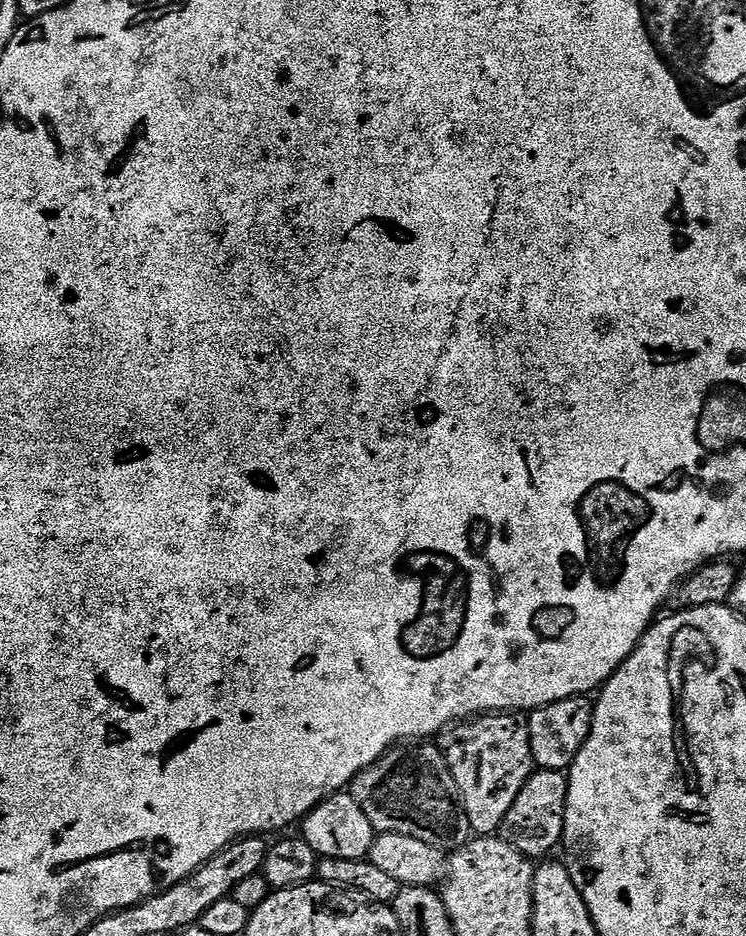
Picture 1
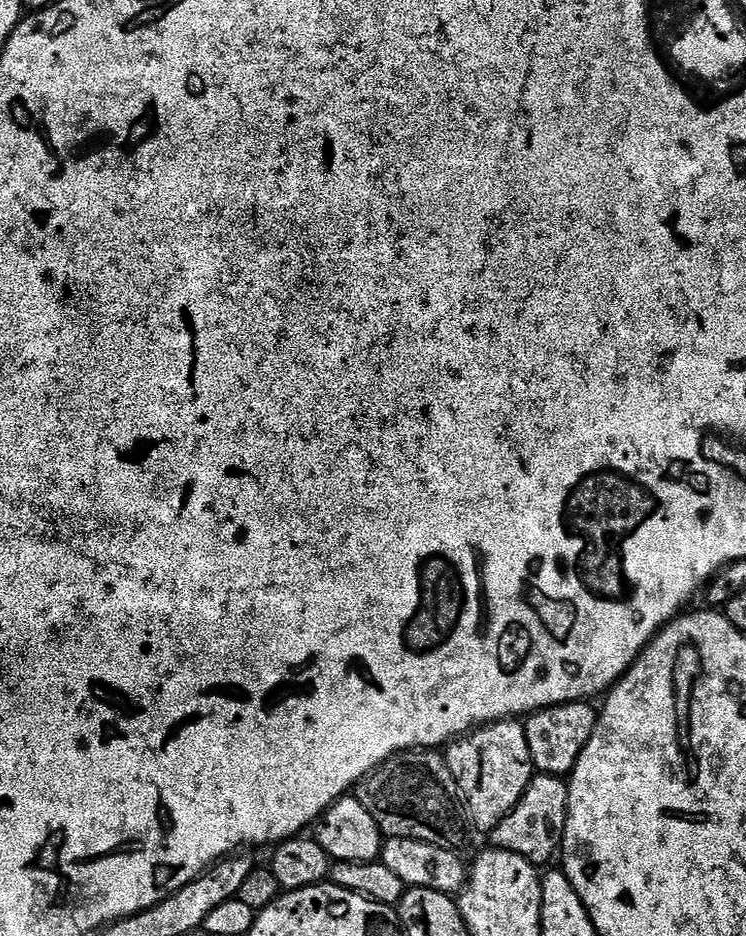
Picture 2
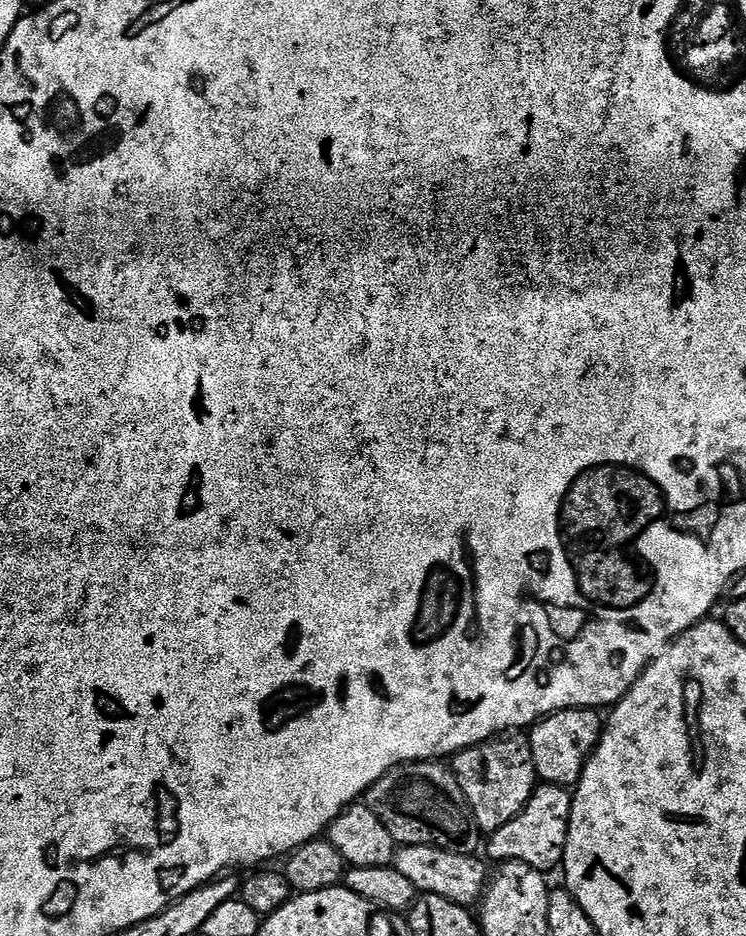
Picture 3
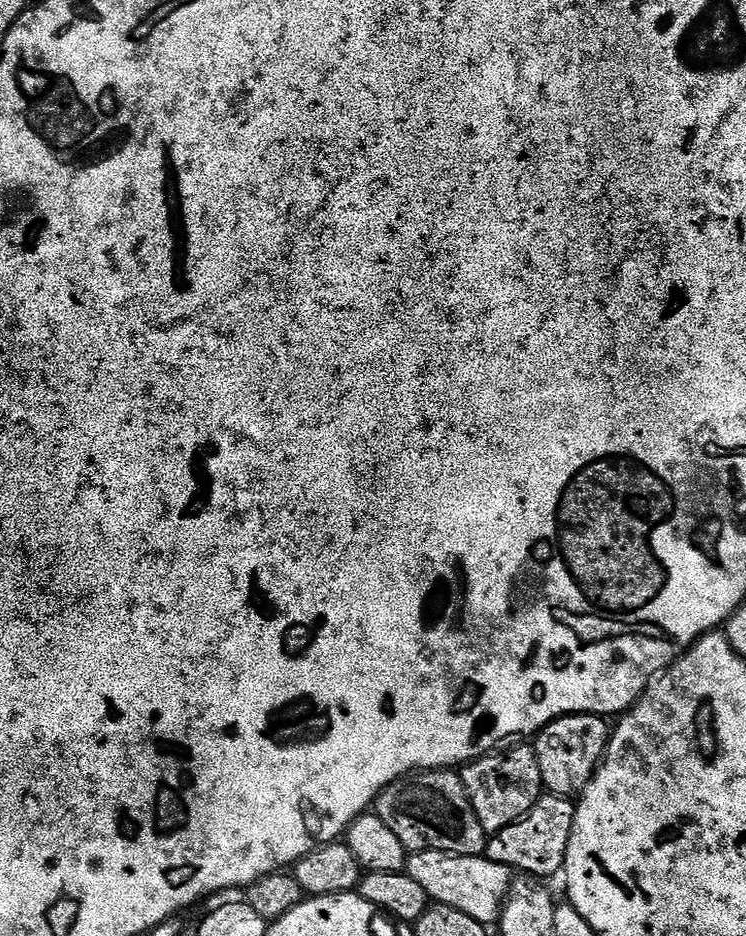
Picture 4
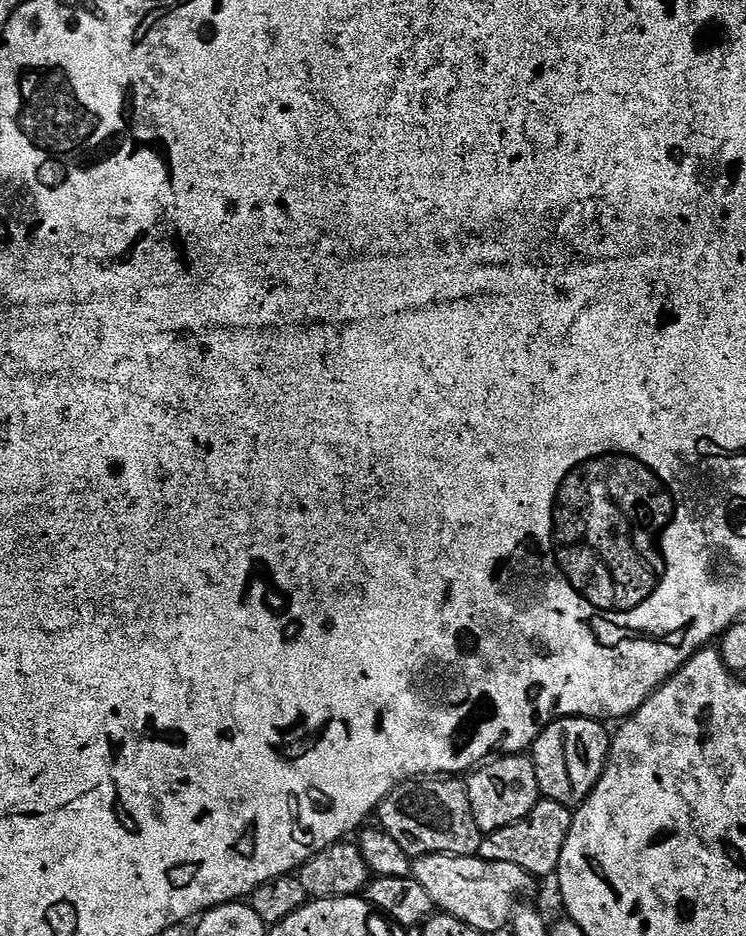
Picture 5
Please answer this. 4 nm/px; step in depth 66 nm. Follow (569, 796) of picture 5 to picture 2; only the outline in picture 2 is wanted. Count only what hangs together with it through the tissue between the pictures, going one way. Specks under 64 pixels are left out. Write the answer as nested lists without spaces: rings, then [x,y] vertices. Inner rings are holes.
[[[588,702],[555,704],[553,708],[541,708],[540,711],[531,713],[523,721],[526,742],[530,742],[532,767],[537,773],[563,777],[571,774],[582,750],[586,750],[586,742],[590,742],[596,729],[598,712],[592,706]]]

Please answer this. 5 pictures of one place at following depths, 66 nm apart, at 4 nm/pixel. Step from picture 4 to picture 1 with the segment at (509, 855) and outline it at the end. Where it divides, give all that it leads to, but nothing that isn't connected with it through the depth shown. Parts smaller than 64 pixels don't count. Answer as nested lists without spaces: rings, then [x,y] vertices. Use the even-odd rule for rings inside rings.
[[[545,768],[533,771],[532,777],[518,790],[514,806],[510,806],[506,818],[502,818],[500,839],[506,841],[529,860],[536,862],[548,858],[552,851],[561,847],[566,822],[566,798],[568,797],[568,777],[558,770]],[[539,856],[544,856],[540,857]]]

